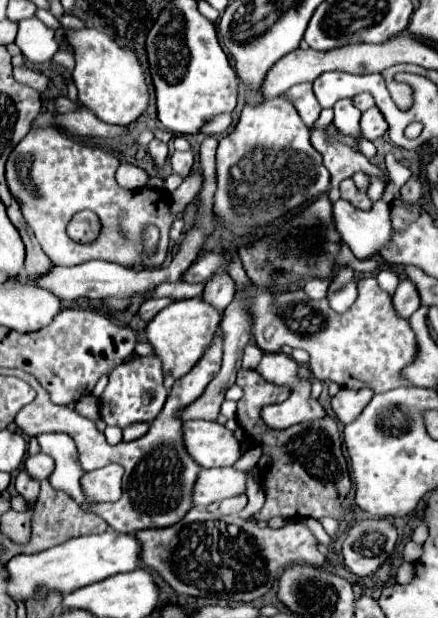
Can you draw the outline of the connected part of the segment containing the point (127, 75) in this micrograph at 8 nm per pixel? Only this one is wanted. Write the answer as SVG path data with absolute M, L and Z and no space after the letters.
M81 29L75 33L71 31L69 37L75 49L73 81L79 91L79 103L87 105L87 109L105 123L129 125L135 121L145 111L149 101L147 83L137 57L131 51L115 45L115 41L97 29Z

